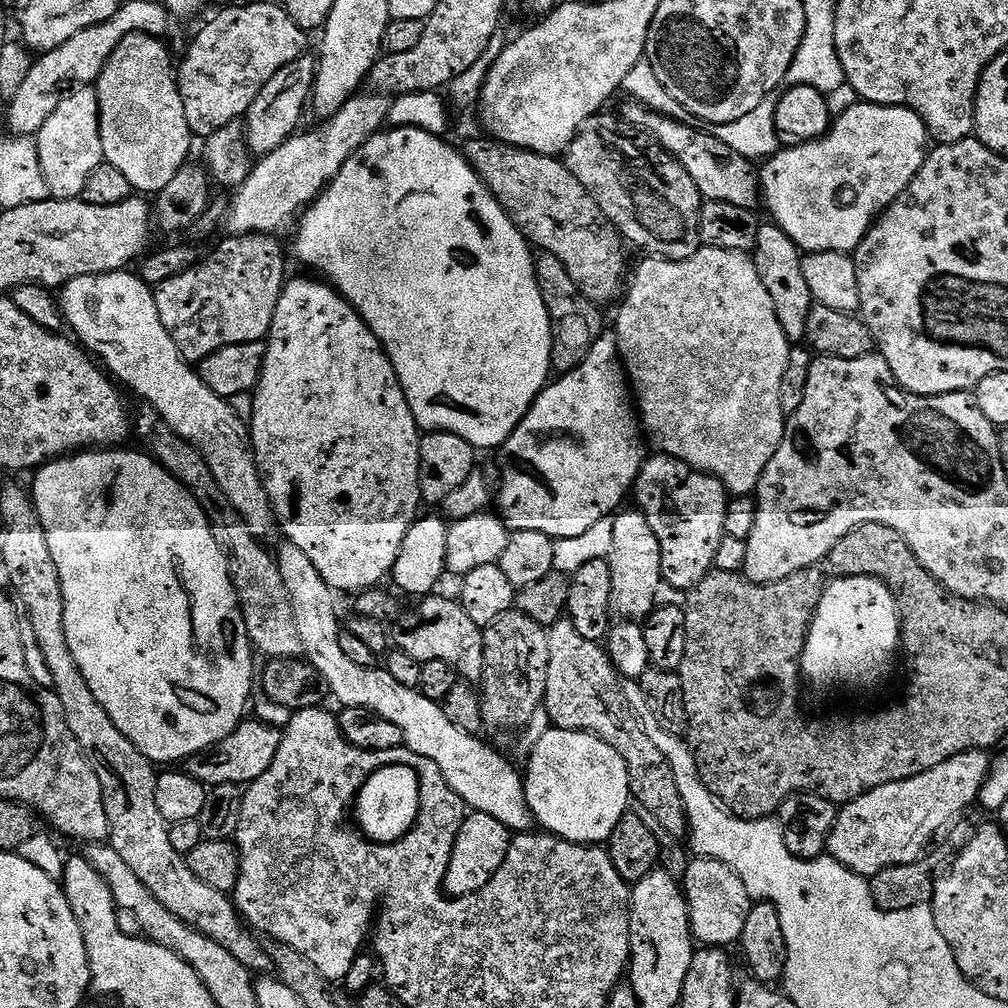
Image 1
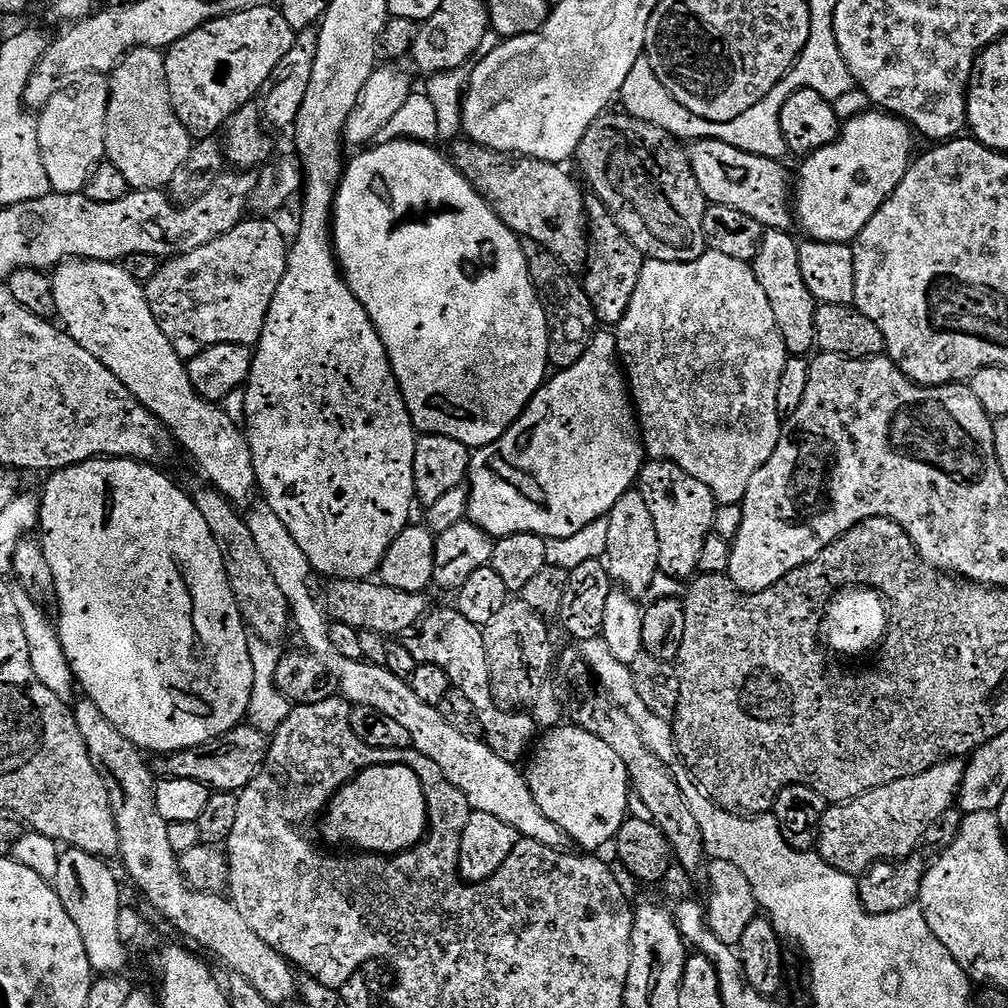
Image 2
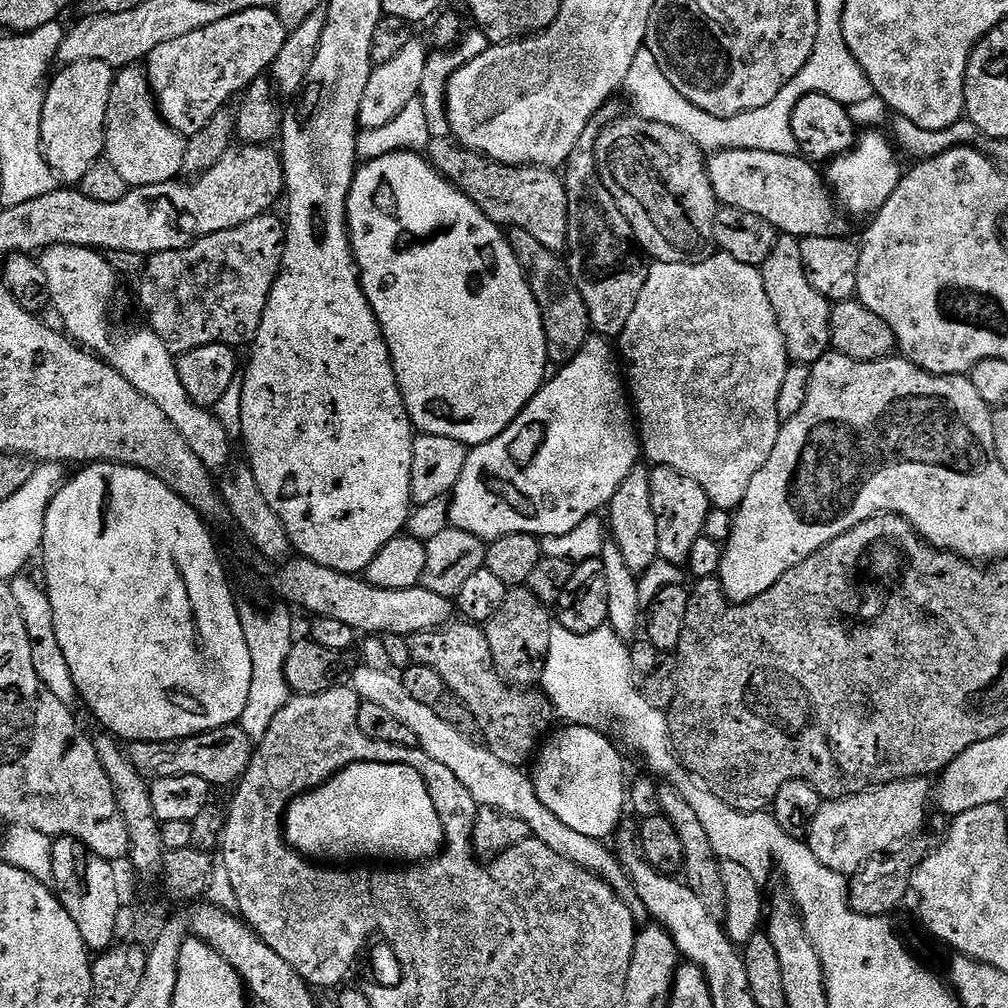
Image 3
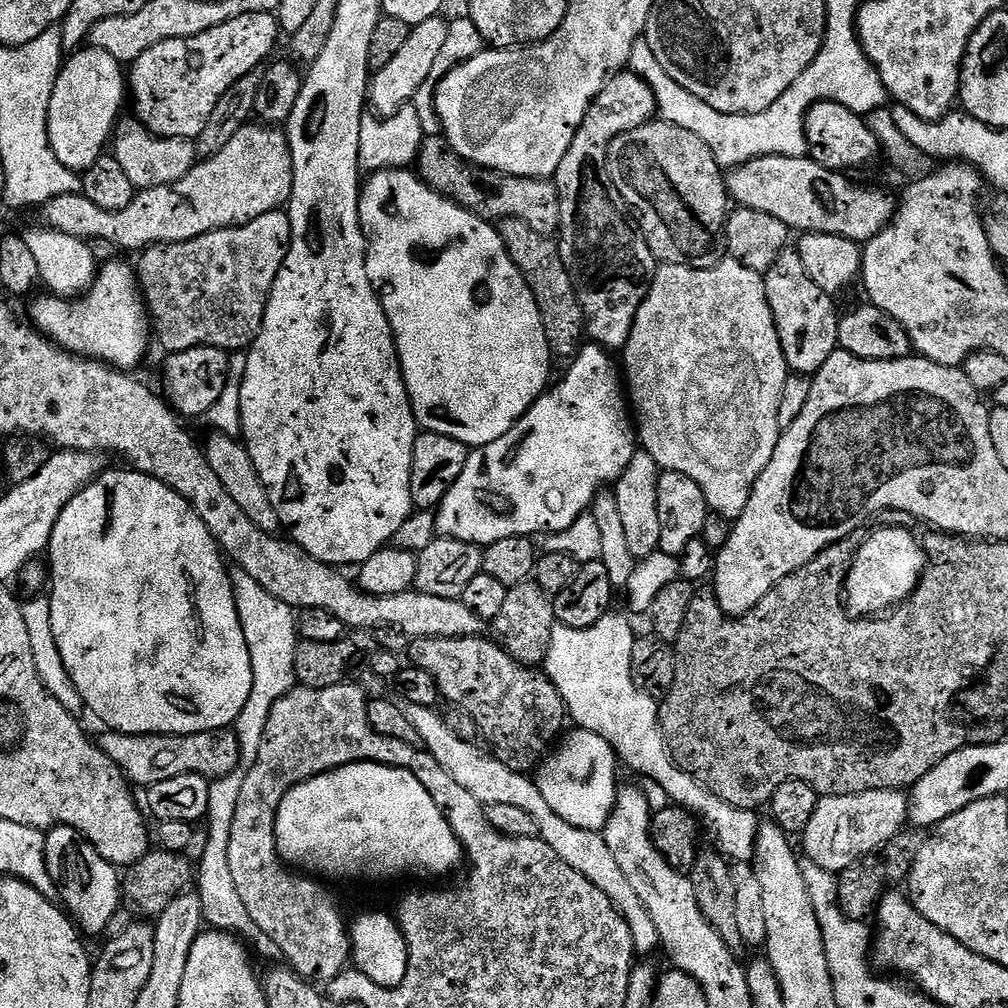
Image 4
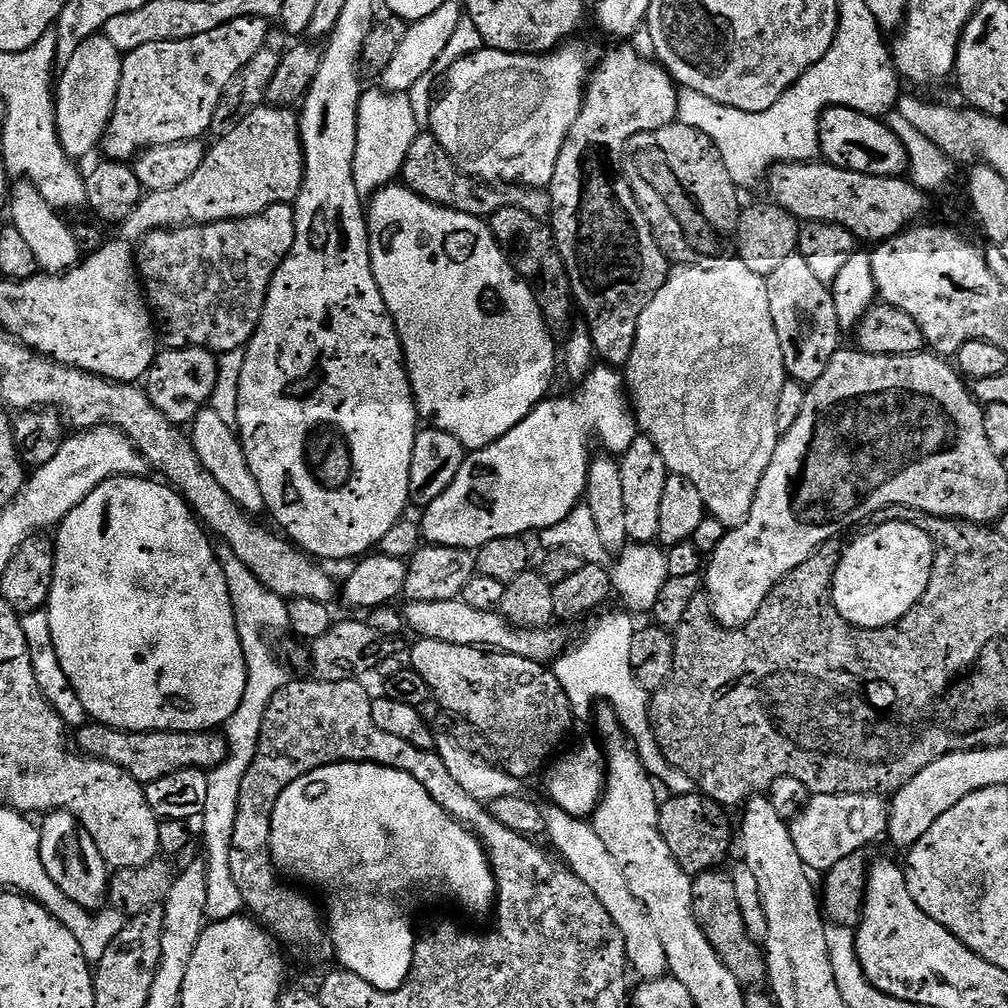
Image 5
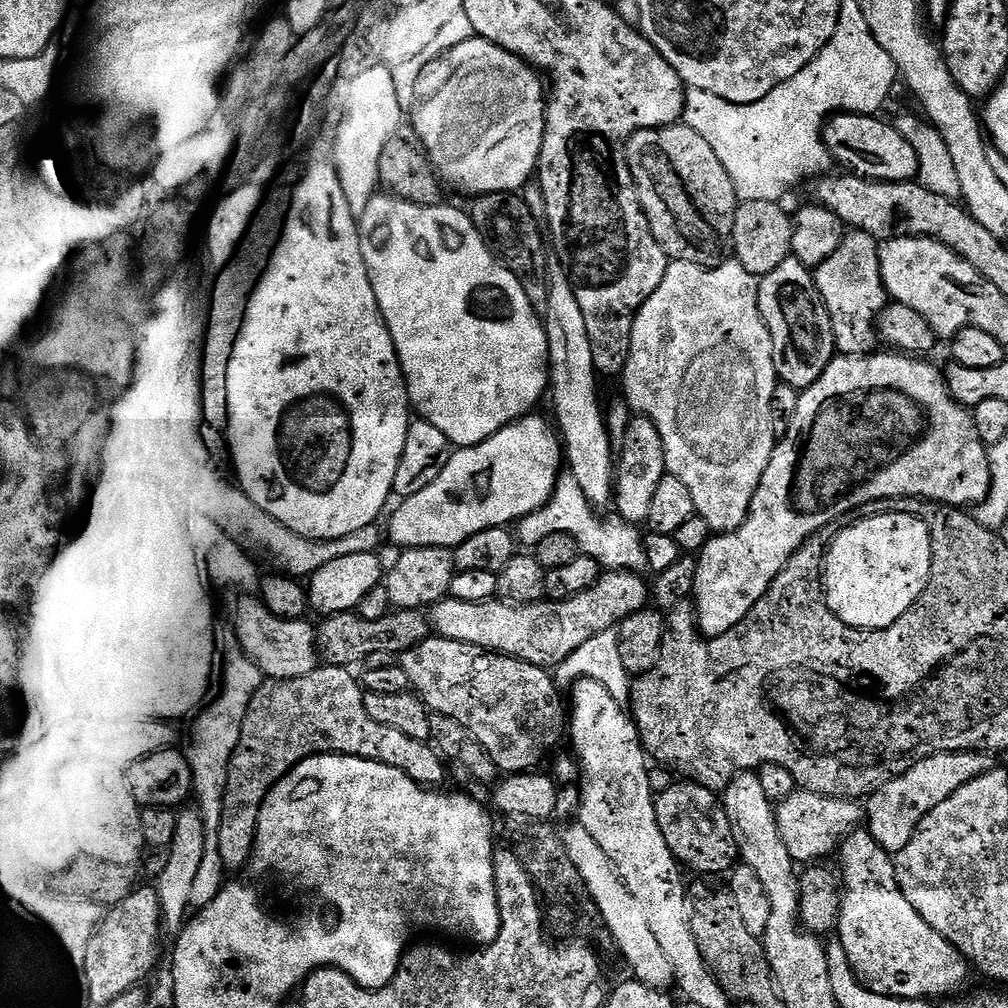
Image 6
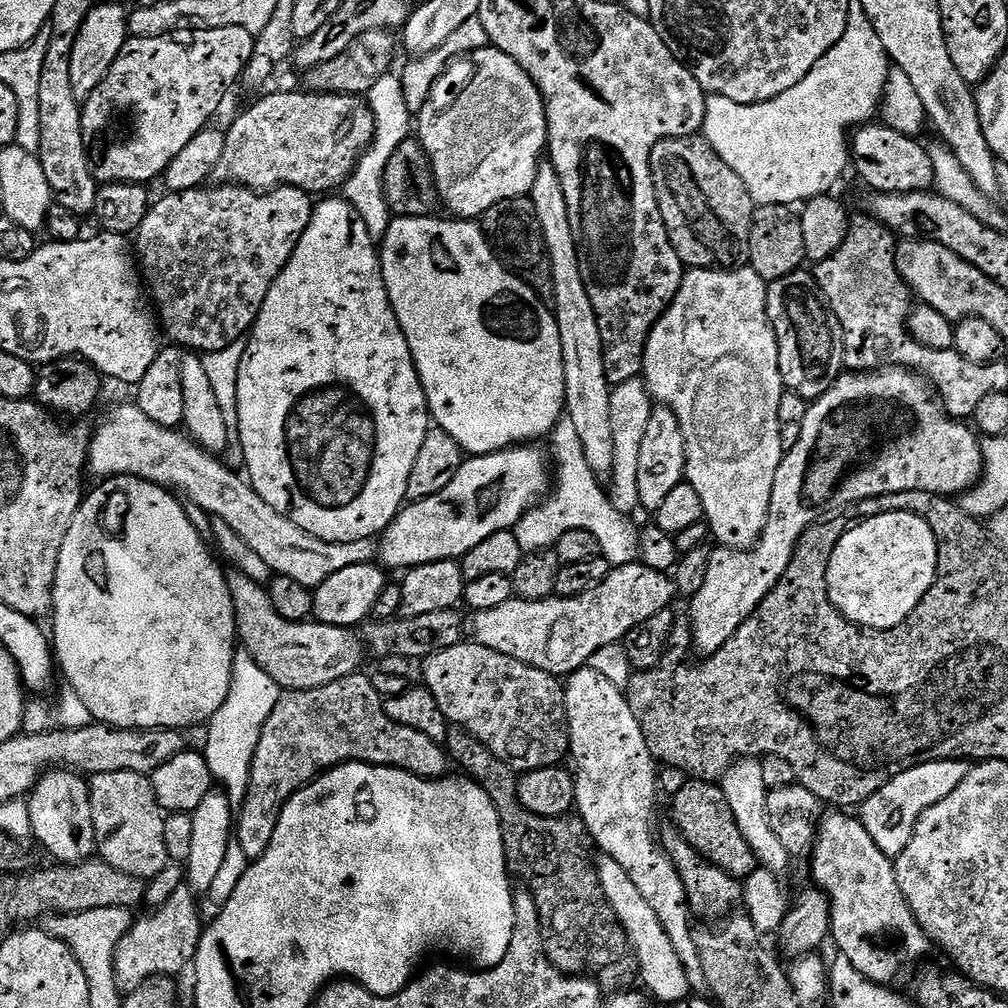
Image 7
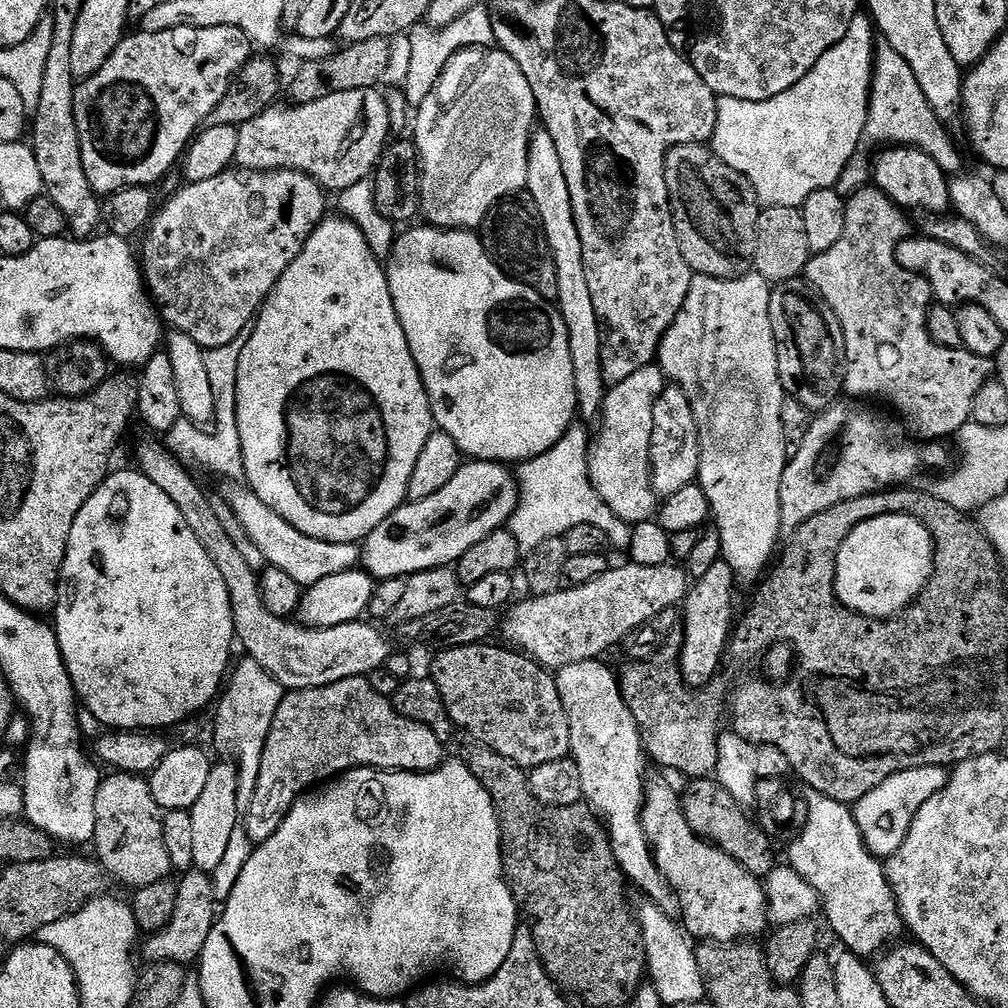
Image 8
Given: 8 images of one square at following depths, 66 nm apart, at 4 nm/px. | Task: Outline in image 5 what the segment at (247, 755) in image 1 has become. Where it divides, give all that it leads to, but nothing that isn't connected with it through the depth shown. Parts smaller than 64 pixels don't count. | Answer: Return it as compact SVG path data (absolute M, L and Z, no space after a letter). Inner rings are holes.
M88 722L79 729L80 734L80 745L78 745L81 753L92 756L96 760L105 760L110 762L114 766L118 766L123 772L128 772L132 777L145 786L152 784L158 778L166 778L166 774L174 774L178 770L186 770L187 768L202 768L205 770L219 769L223 760L230 756L228 750L228 737L223 731L220 730L209 730L207 732L122 732L118 728L110 728L107 724L97 724L95 722Z

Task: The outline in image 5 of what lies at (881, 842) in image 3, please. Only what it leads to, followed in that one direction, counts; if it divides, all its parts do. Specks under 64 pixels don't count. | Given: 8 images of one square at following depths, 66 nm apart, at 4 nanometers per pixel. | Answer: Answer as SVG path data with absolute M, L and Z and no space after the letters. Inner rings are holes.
M866 794L813 795L795 819L791 821L794 850L802 858L806 867L816 874L829 872L842 858L863 853L867 844L872 844L888 831L890 804L883 795Z

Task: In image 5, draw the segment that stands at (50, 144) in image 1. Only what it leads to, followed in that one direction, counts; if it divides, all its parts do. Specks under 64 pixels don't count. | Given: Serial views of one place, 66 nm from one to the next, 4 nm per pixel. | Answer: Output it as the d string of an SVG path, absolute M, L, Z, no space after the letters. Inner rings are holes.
M107 42L96 43L78 46L78 50L74 50L74 58L70 58L54 84L58 138L62 150L73 162L80 162L83 156L101 147L122 78L124 61L118 46Z

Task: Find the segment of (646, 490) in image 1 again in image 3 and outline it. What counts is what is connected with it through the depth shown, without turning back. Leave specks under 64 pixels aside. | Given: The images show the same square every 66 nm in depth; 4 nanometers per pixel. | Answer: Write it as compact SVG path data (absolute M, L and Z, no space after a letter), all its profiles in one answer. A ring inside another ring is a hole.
M657 467L651 473L654 514L658 520L659 559L679 566L686 565L708 524L710 505L706 490L673 468Z

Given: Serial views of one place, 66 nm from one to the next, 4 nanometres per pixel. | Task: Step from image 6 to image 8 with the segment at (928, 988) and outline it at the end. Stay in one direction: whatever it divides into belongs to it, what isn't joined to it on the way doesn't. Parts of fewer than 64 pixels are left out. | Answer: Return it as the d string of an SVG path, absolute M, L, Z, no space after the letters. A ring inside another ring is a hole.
M809 791L807 795L808 813L804 816L804 829L801 830L800 837L789 846L787 863L795 872L802 874L810 886L814 886L820 896L823 915L828 915L828 924L832 927L833 934L844 943L843 947L861 958L879 957L906 932L885 865L866 846L849 805L834 798L826 798L821 792Z

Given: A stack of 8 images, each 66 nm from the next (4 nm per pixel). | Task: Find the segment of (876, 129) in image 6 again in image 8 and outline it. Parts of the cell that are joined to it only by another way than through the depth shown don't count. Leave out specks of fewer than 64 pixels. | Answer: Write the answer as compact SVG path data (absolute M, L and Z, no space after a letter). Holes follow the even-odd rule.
M885 147L876 154L871 165L871 179L898 207L913 213L924 212L920 214L944 214L951 209L950 177L930 154L916 147Z

